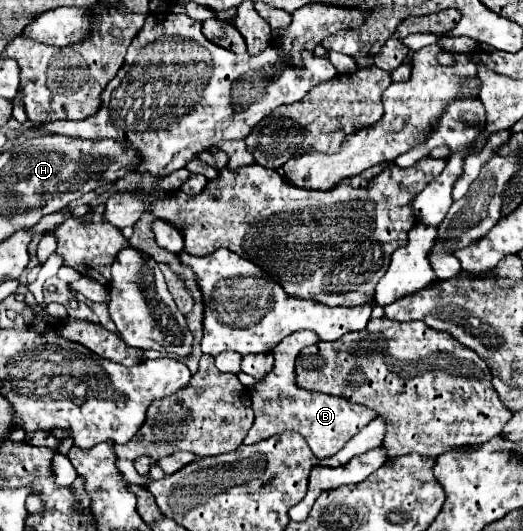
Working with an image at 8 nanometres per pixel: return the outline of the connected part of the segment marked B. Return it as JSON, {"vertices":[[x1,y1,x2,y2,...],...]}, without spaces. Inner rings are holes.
{"vertices":[[309,330,293,332,293,336,287,336,281,344,275,348,275,368,267,374,263,382,257,382,257,386,251,390,253,410,255,410,255,422,251,430,247,432,243,444,257,444,261,440,267,440,269,436,277,436,283,430,299,432,305,442,309,444,311,452,319,458,331,458,337,454,363,426,367,426,371,420,377,418,377,414,371,408,365,408,361,404,353,404,339,396,319,394,303,390,295,384,295,358,297,352,301,352,305,346,317,344,319,336]]}

